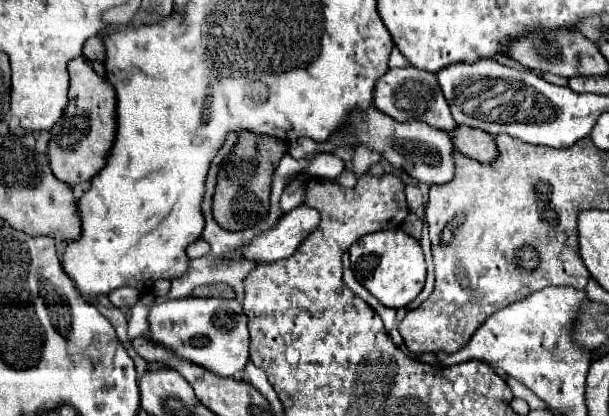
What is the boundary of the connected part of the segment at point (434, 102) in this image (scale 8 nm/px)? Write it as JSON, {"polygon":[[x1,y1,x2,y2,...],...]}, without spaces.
{"polygon":[[414,66,392,68,384,76,380,76,376,82,376,88,374,88,374,106,398,122,422,120,434,128,454,132,454,118,450,114,450,108,446,104,442,90,438,86,436,74,418,70]]}

